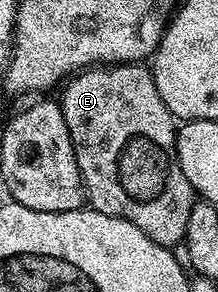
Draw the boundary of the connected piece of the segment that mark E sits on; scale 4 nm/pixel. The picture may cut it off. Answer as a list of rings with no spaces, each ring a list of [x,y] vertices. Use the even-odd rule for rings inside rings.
[[[142,63],[91,67],[73,74],[61,86],[60,92],[64,123],[68,123],[68,135],[72,139],[76,167],[80,167],[89,208],[140,227],[140,231],[156,243],[177,246],[177,241],[179,244],[186,236],[188,215],[192,215],[196,194],[188,179],[184,179],[184,171],[180,171],[174,146],[176,119],[168,107],[164,107],[160,91],[156,91],[153,72]]]

